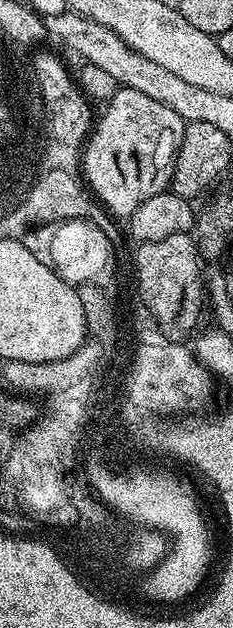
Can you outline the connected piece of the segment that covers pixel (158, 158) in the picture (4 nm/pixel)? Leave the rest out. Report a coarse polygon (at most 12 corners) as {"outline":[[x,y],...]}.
{"outline":[[119,87],[81,154],[116,218],[171,184],[185,122]]}

